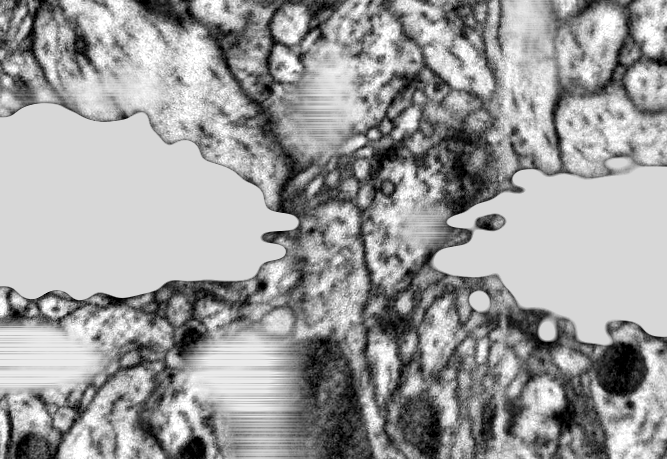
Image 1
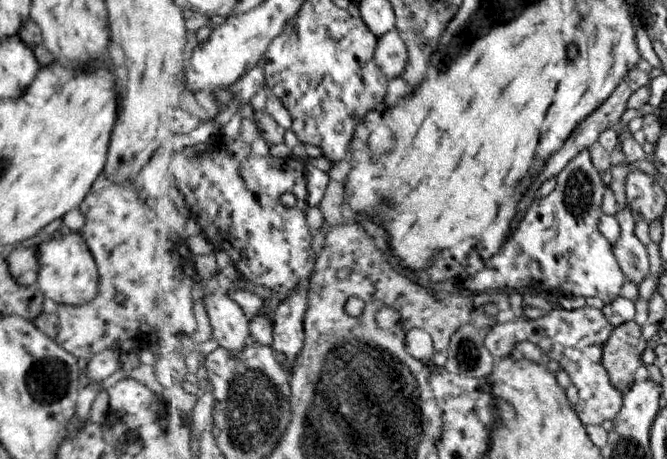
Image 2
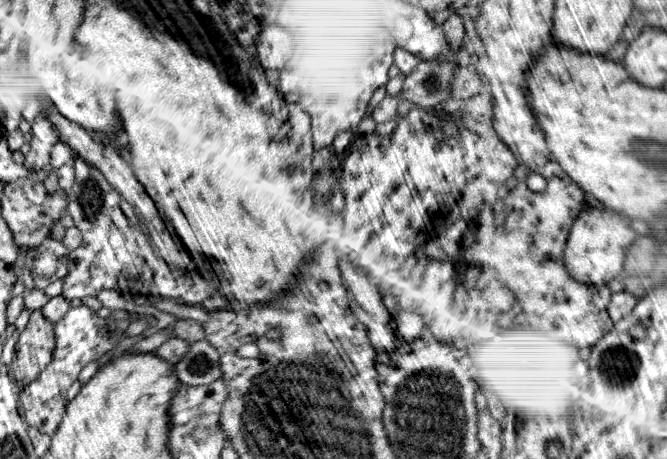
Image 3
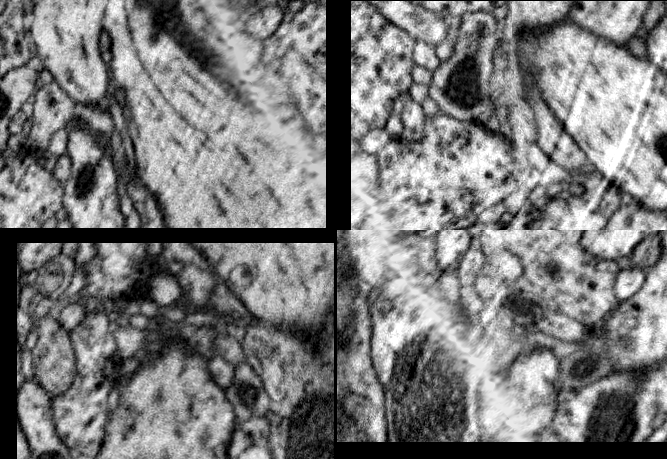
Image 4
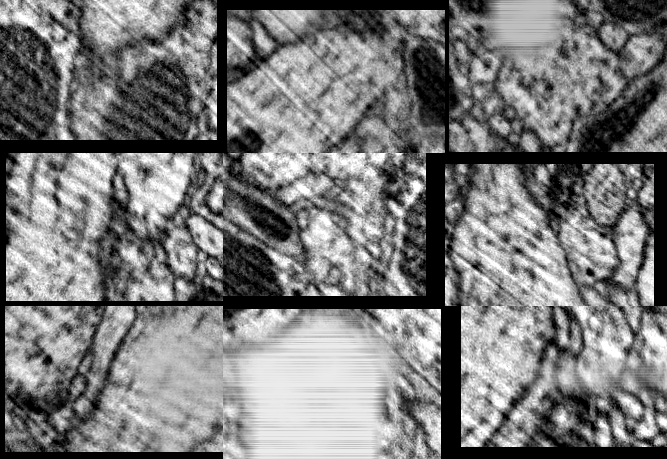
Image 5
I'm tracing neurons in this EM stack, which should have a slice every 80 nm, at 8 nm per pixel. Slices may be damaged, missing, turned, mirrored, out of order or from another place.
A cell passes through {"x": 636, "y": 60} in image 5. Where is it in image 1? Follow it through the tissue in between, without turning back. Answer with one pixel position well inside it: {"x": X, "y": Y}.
{"x": 282, "y": 63}

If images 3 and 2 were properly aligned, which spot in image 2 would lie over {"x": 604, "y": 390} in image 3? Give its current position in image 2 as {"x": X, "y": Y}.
{"x": 57, "y": 400}

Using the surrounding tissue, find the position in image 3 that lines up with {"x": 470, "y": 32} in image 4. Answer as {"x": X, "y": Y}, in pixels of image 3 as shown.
{"x": 446, "y": 32}

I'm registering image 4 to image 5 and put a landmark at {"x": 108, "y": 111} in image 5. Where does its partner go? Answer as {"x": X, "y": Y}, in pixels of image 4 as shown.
{"x": 348, "y": 432}

